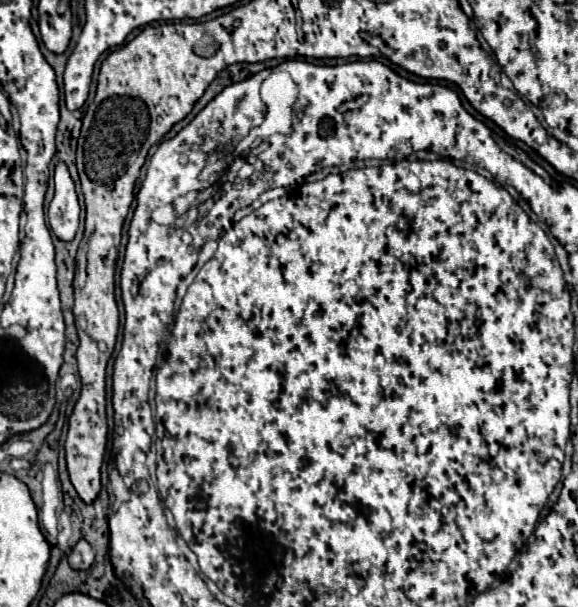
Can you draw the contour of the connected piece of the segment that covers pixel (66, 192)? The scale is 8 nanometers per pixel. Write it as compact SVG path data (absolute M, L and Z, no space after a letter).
M61 162L55 168L55 196L47 210L49 226L59 240L71 242L75 238L79 226L79 212L81 208L75 192L75 182L67 166Z

